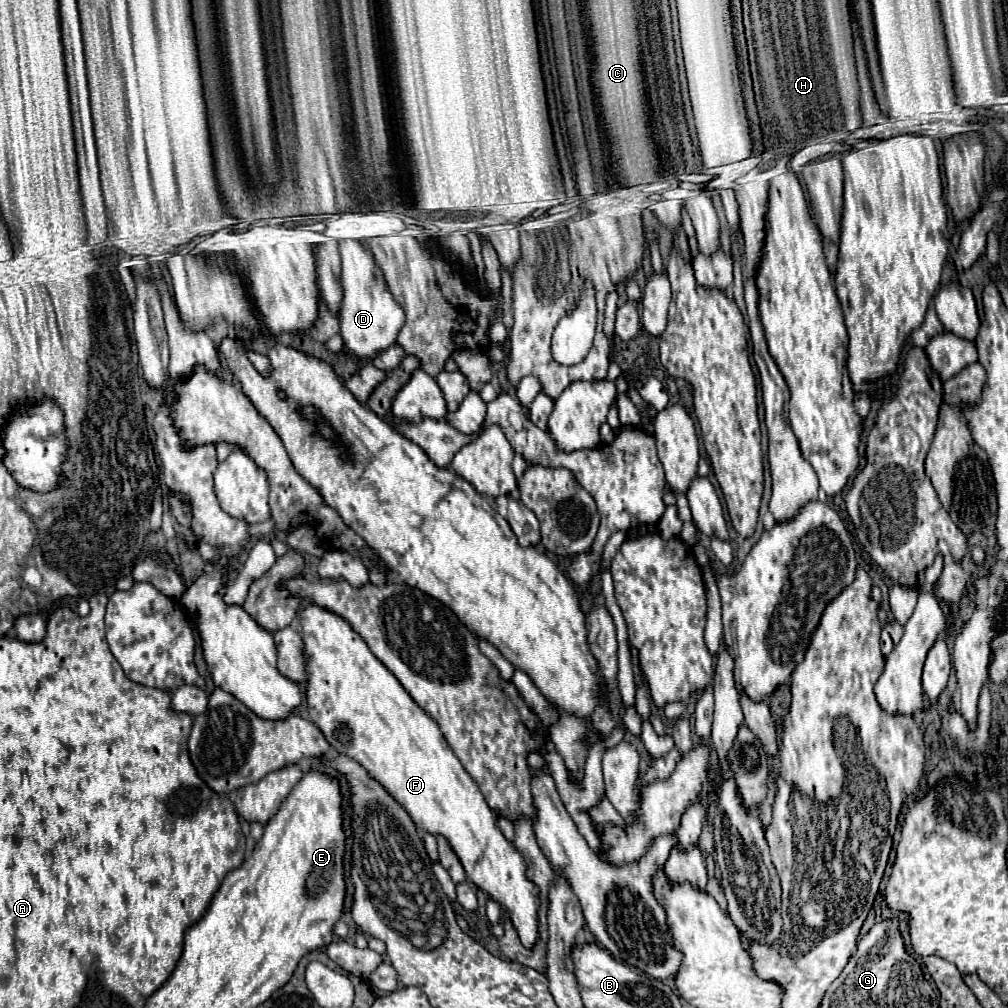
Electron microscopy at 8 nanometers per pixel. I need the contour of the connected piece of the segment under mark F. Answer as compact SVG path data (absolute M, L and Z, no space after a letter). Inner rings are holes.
M308 604L304 610L300 610L300 626L304 642L302 654L308 674L306 704L310 720L324 732L330 746L334 746L340 754L360 762L370 772L370 776L376 778L406 808L422 832L432 832L434 836L442 834L448 838L450 846L466 868L468 880L472 880L510 914L522 944L526 948L534 946L538 938L538 888L526 878L526 864L522 856L516 852L514 844L508 842L496 828L494 812L486 804L472 776L464 770L448 746L438 724L412 700L398 678L370 652L362 636L356 634L342 616L328 612L322 606Z

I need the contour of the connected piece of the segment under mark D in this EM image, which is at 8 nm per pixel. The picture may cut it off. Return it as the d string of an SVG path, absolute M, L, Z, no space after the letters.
M342 240L340 254L344 300L338 314L338 322L342 340L358 358L376 358L378 352L396 344L396 336L406 320L404 310L390 294L382 270L376 266L372 252L368 252L362 242Z

